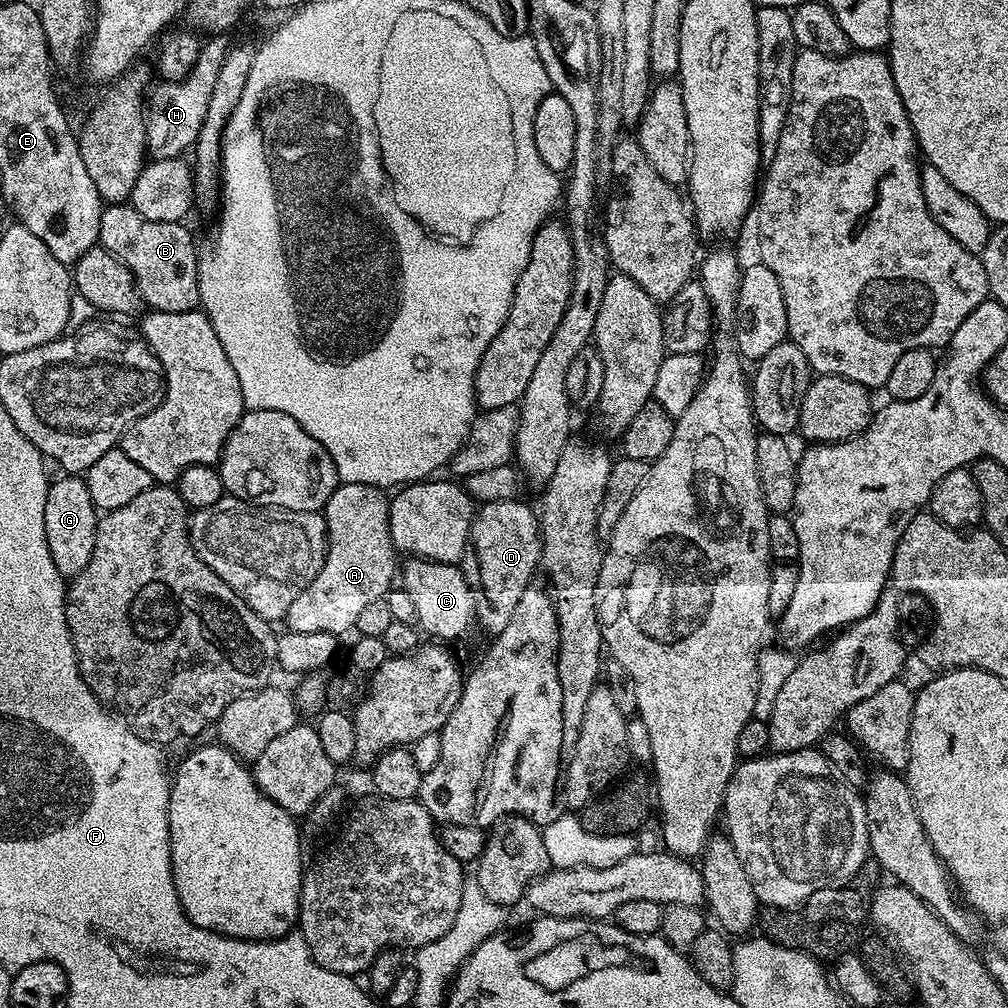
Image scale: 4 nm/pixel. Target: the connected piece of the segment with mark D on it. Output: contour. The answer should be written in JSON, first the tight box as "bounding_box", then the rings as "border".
{"bounding_box":[462,499,540,638],"border":[[[523,499],[490,501],[485,503],[475,513],[472,529],[468,535],[468,549],[464,551],[462,567],[464,577],[472,585],[476,597],[476,615],[479,627],[484,627],[489,632],[489,637],[495,638],[510,622],[522,594],[528,588],[528,583],[535,576],[540,566],[540,521],[537,513],[528,504],[523,504]]]}

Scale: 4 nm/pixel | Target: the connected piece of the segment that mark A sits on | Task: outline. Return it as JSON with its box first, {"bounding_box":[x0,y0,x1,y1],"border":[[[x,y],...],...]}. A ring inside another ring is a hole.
{"bounding_box":[286,484,398,637],"border":[[[337,484],[334,494],[322,509],[324,521],[328,523],[328,551],[324,553],[322,570],[290,602],[290,610],[286,617],[286,624],[291,631],[309,632],[310,630],[326,630],[330,634],[343,637],[344,632],[352,632],[358,622],[358,613],[369,602],[374,602],[388,595],[398,576],[398,553],[390,538],[388,525],[388,506],[390,500],[381,489],[369,484]]]}

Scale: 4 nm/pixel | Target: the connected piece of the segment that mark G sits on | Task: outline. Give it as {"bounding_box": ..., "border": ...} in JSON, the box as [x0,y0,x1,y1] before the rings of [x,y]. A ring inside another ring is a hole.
{"bounding_box":[46,474,98,578],"border":[[[76,474],[61,475],[61,480],[53,479],[46,494],[46,542],[50,546],[50,558],[58,566],[58,574],[65,578],[75,578],[86,570],[90,554],[94,554],[94,538],[98,523],[98,509],[90,498],[87,479]]]}

